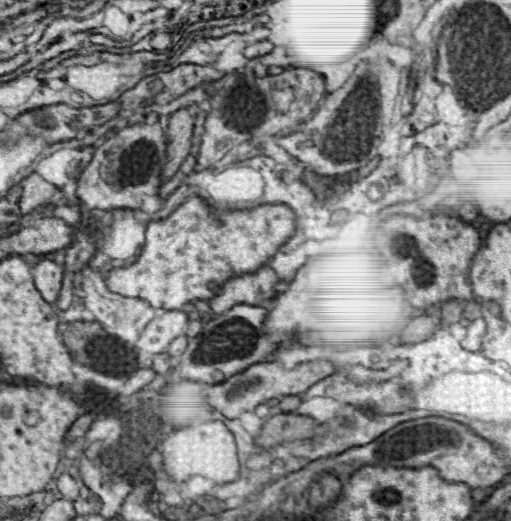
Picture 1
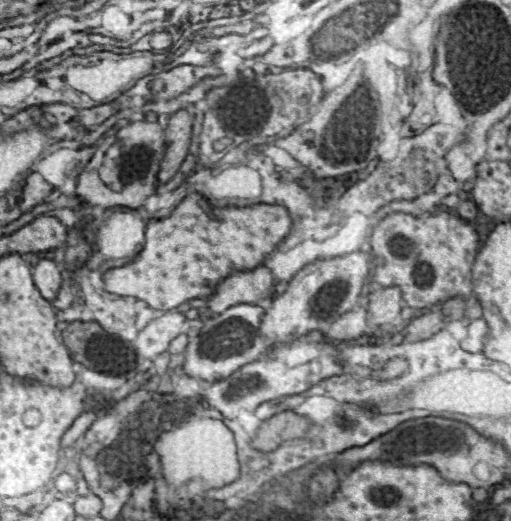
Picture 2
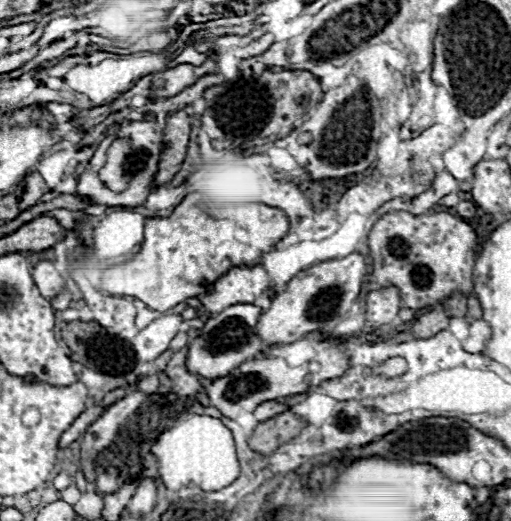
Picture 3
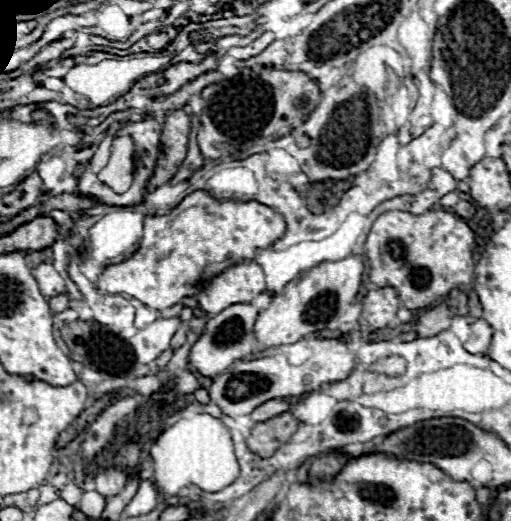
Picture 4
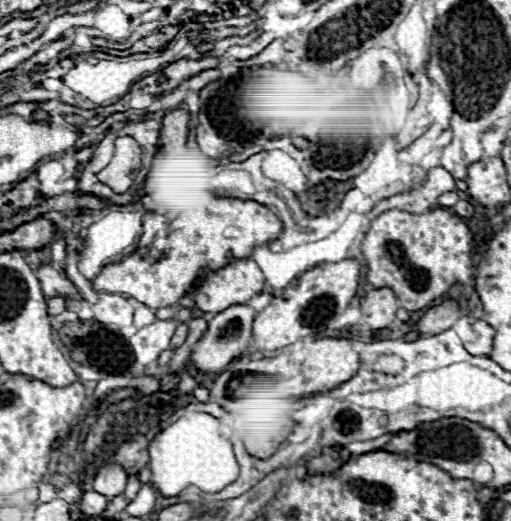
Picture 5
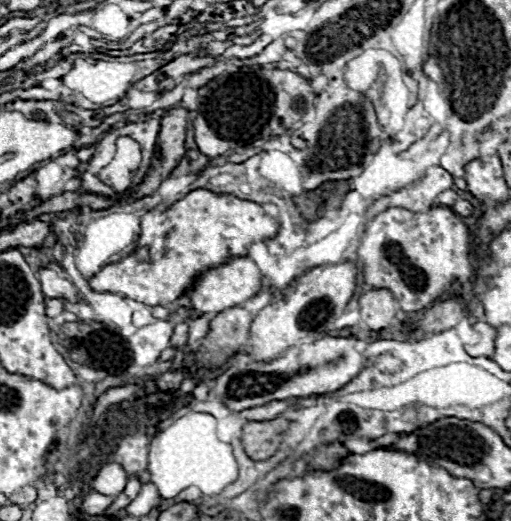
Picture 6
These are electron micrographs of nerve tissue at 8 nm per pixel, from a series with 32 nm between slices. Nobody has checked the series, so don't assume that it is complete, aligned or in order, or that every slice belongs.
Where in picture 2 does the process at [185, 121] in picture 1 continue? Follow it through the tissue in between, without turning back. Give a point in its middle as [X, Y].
[177, 139]

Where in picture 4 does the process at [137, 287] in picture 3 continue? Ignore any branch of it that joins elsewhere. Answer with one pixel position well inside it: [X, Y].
[202, 238]

